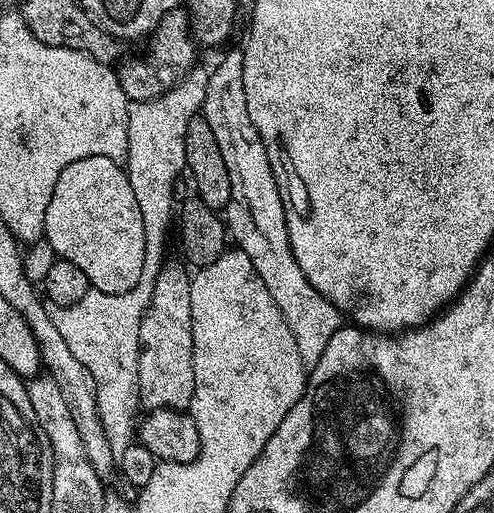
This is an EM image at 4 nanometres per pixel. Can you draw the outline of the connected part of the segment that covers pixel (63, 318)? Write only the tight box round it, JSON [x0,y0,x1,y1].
[51,64,210,458]

